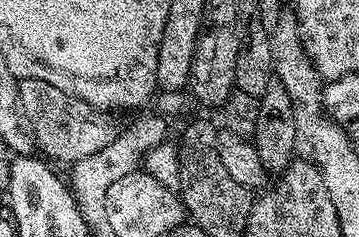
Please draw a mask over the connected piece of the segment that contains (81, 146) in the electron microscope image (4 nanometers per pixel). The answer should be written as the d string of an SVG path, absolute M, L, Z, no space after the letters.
M27 76L18 83L17 89L17 107L21 109L27 131L33 137L34 145L38 149L42 148L50 161L62 160L63 163L69 164L68 166L88 161L85 160L88 156L103 151L117 136L117 120L105 113L108 111L89 104L83 98L59 90L59 86L51 86L51 82Z

